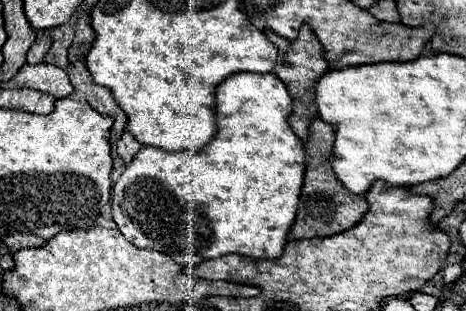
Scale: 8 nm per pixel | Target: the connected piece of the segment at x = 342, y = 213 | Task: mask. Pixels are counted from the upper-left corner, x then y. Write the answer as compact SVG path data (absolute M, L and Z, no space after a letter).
M314 118L310 124L310 136L304 142L306 172L304 172L298 214L290 228L292 238L314 238L314 236L330 236L330 234L344 232L344 230L352 228L354 224L358 224L368 210L366 198L362 194L348 192L342 186L342 182L338 182L338 178L334 176L332 166L330 166L332 142L334 142L334 130L320 118Z

